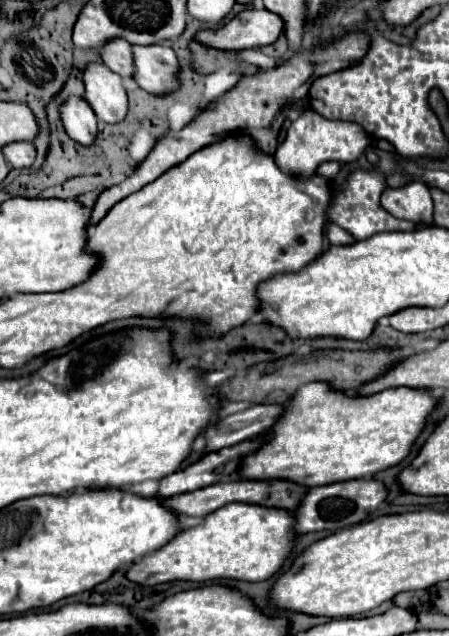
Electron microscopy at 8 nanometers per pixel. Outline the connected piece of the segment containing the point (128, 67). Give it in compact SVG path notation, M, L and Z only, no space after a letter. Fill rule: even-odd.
M111 40L109 44L105 44L105 48L101 48L101 58L123 80L129 82L133 78L135 66L131 56L131 44L127 40Z

